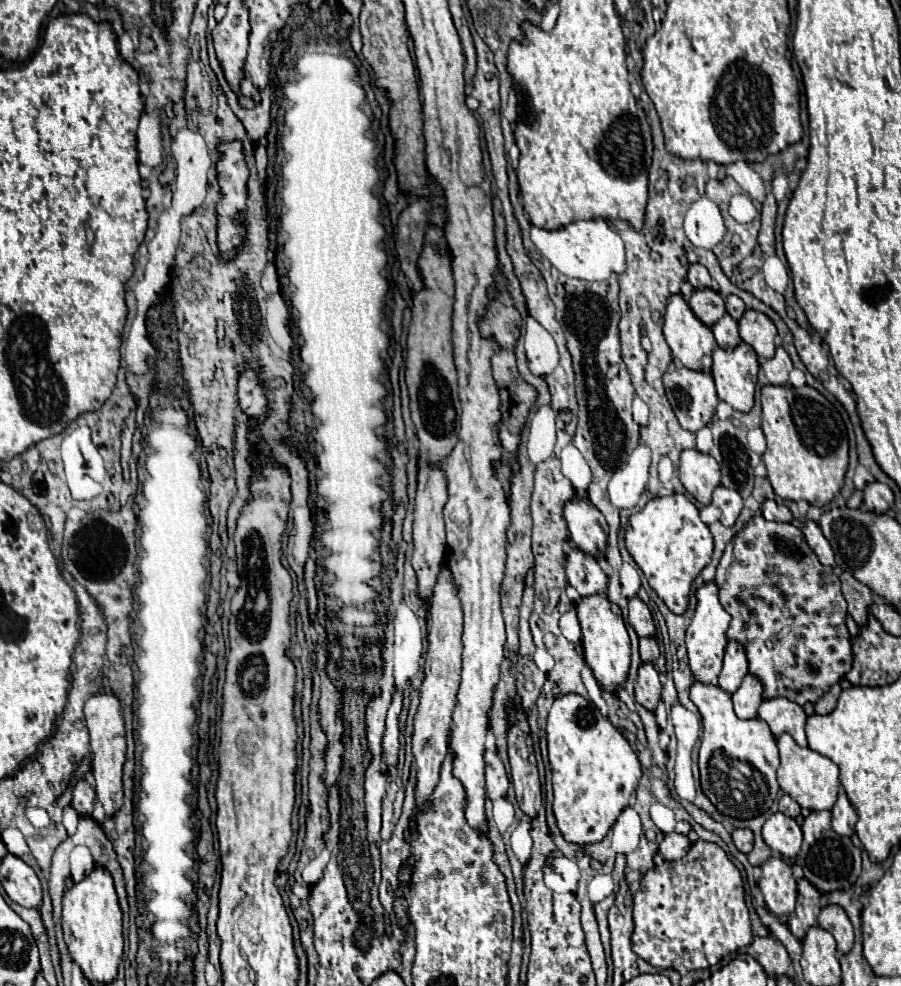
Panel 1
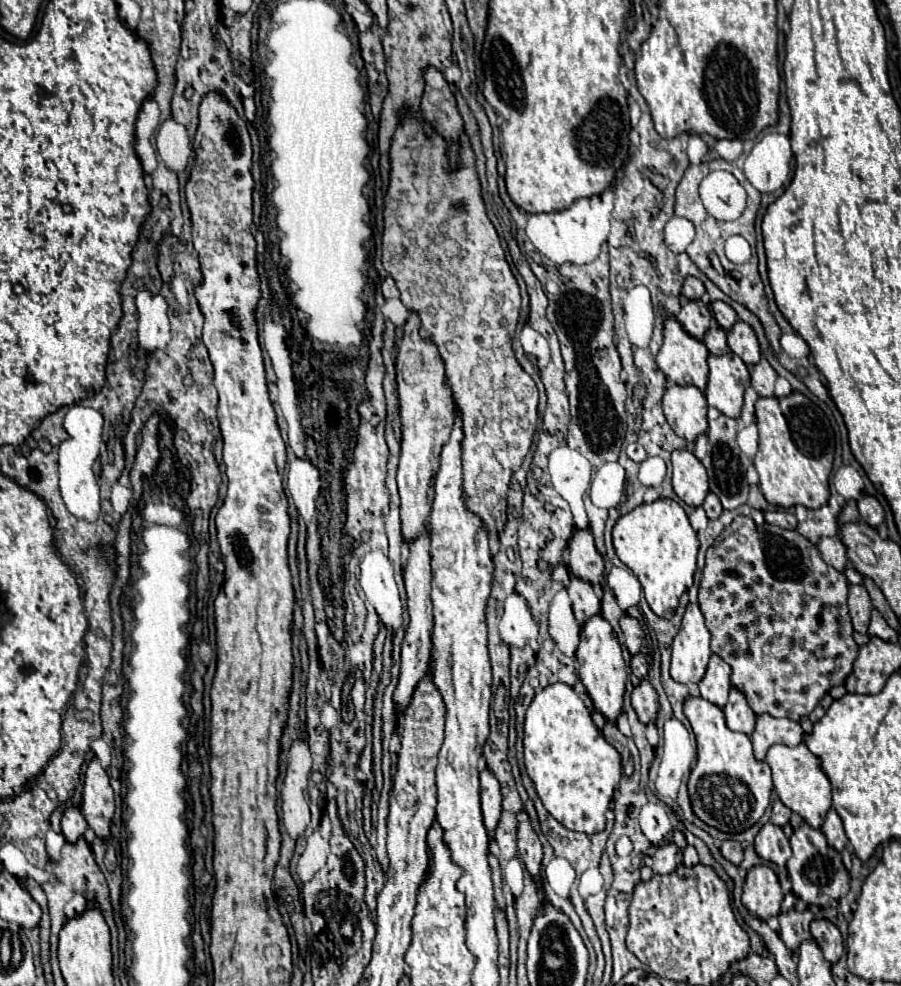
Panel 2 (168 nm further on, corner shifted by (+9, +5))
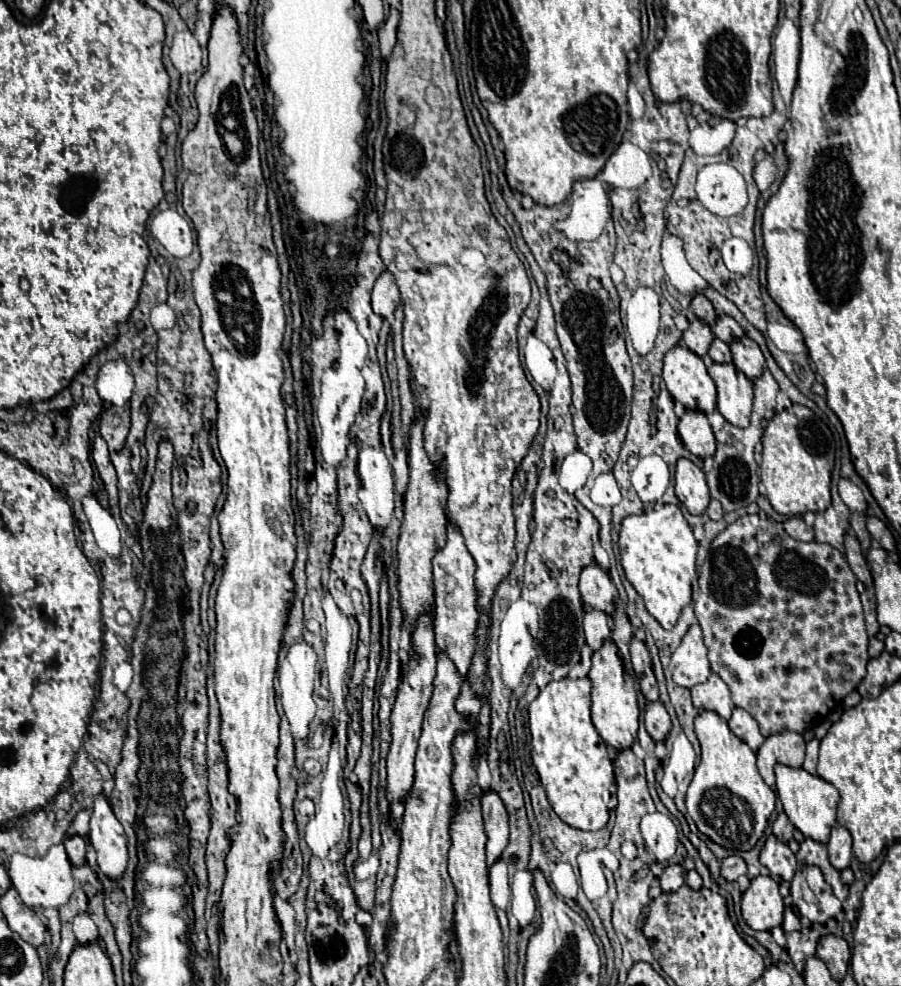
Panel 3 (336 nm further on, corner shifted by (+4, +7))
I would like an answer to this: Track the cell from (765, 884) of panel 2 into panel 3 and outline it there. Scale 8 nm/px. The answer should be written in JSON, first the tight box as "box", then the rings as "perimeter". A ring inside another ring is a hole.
{"box":[741,875,785,931],"perimeter":[[[763,875],[751,879],[749,889],[743,893],[741,911],[751,929],[771,931],[775,925],[781,925],[785,905],[779,893],[779,883]]]}

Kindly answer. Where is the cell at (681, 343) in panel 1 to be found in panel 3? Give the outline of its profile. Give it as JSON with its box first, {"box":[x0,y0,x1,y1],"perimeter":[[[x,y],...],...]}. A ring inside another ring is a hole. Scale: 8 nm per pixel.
{"box":[663,343,717,413],"perimeter":[[[683,343],[665,353],[663,379],[671,397],[683,403],[687,409],[701,409],[705,413],[715,409],[717,391],[703,357],[687,349]]]}

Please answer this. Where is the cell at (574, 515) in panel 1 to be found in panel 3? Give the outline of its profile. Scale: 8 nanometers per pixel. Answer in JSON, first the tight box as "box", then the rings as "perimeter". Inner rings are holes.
{"box":[579,563,619,613],"perimeter":[[[589,563],[581,571],[579,591],[587,605],[595,605],[595,609],[603,609],[605,613],[613,613],[615,603],[619,601],[619,593],[609,573],[605,573],[597,563]]]}

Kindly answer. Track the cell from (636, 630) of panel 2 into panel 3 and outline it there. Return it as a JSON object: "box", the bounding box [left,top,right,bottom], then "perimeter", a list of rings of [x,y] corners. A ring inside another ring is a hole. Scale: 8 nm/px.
{"box":[629,637,651,675],"perimeter":[[[637,637],[631,639],[631,645],[629,645],[629,651],[631,651],[631,661],[633,661],[633,669],[637,675],[641,675],[645,671],[645,667],[651,665],[651,655],[647,651],[647,645],[643,641],[639,641]]]}

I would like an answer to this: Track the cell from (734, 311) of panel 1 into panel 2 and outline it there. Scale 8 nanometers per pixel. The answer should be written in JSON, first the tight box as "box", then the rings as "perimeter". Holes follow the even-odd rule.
{"box":[712,301,738,331],"perimeter":[[[714,301],[712,303],[712,313],[714,313],[714,321],[724,329],[730,331],[732,325],[738,321],[738,315],[734,313],[734,309],[722,301]]]}

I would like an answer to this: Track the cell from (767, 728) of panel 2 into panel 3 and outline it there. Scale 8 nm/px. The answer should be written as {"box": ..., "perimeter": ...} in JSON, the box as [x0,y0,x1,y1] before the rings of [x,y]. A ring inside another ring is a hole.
{"box":[757,731,805,789],"perimeter":[[[795,731],[771,733],[769,737],[765,737],[765,743],[757,751],[757,767],[767,785],[775,789],[773,765],[785,763],[791,767],[799,767],[803,765],[803,757],[805,757],[805,739],[801,733]]]}

